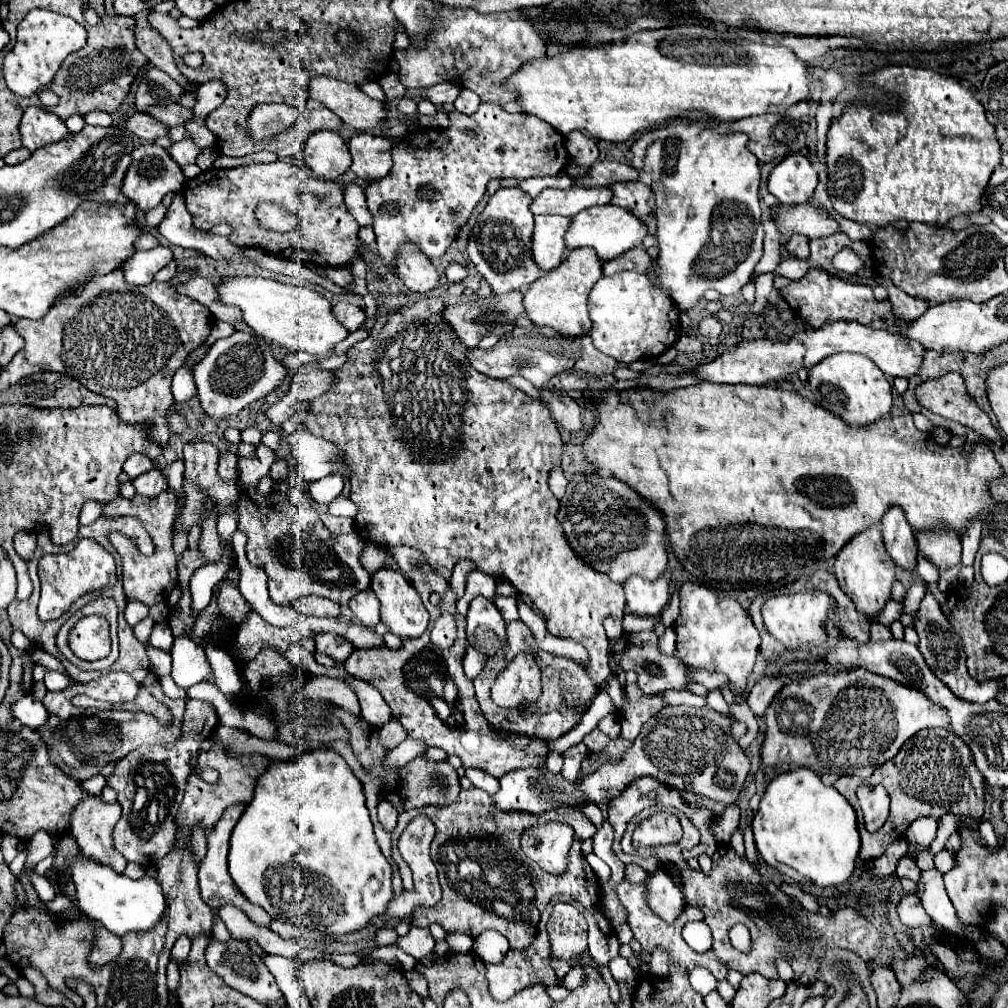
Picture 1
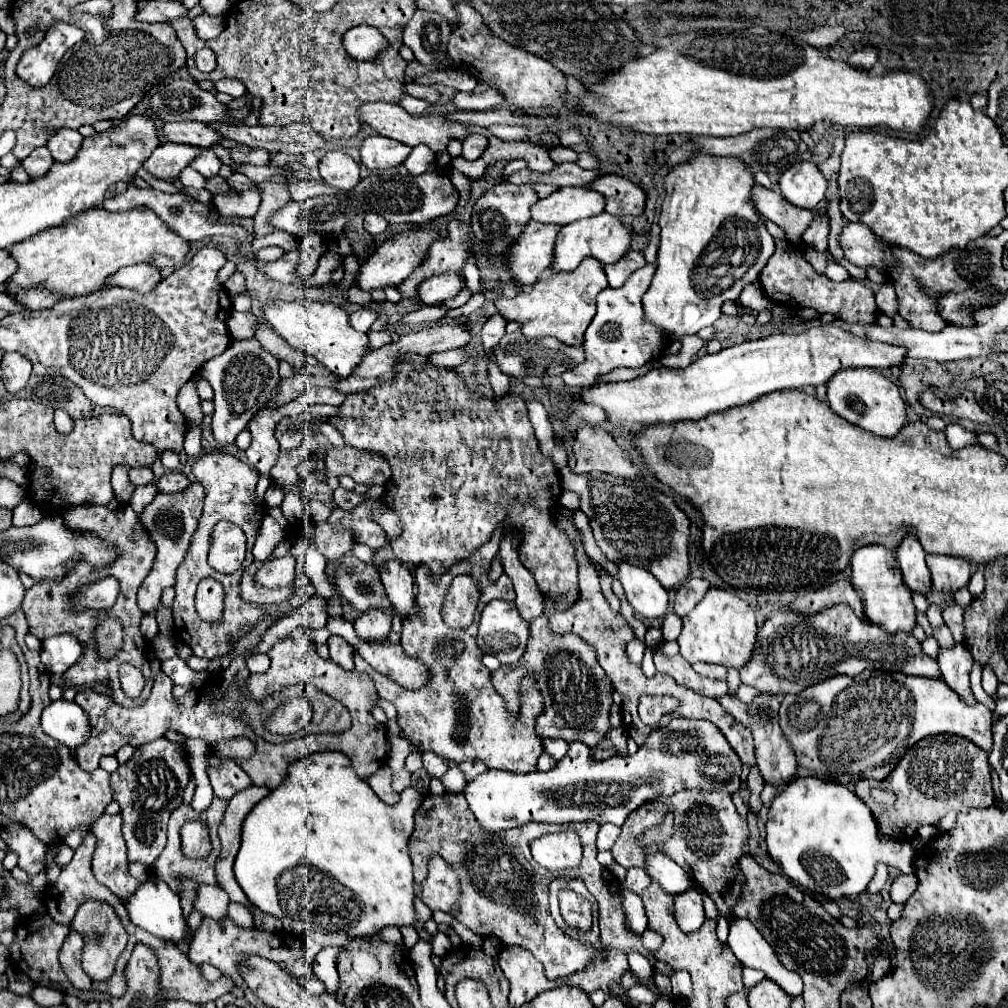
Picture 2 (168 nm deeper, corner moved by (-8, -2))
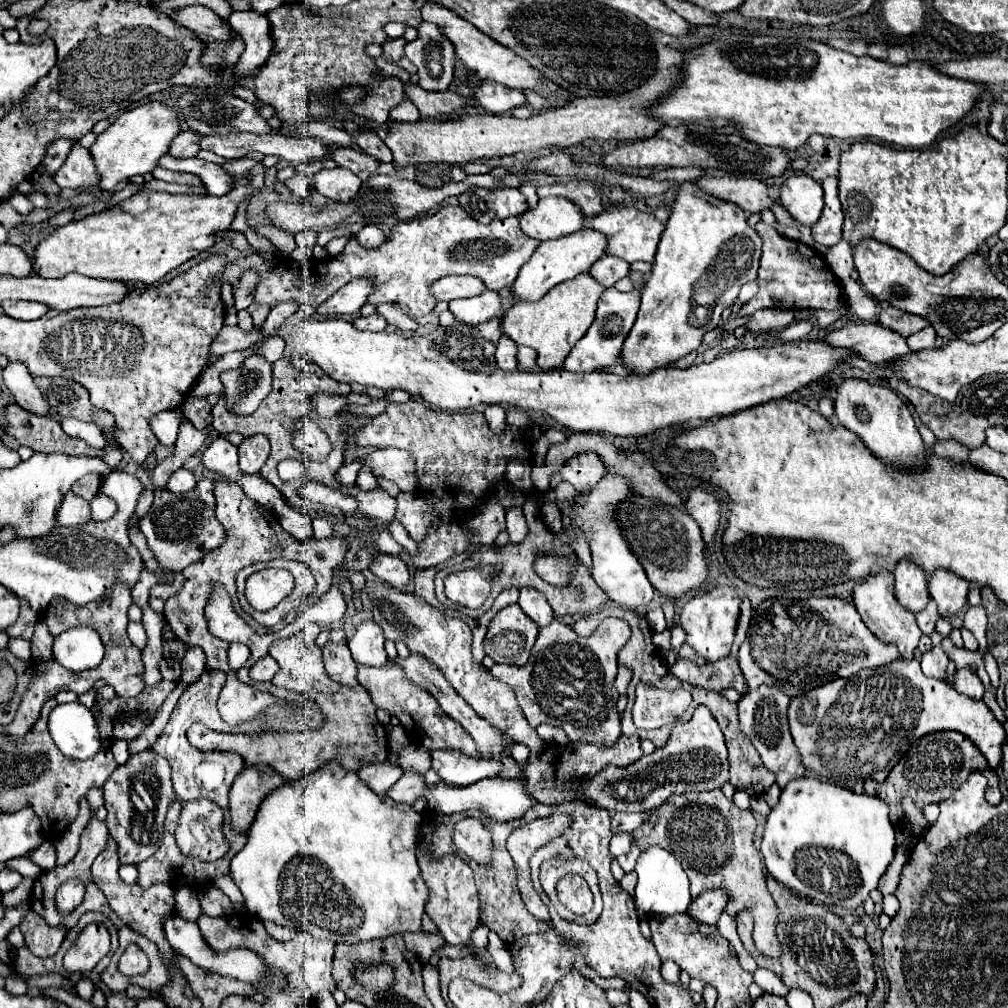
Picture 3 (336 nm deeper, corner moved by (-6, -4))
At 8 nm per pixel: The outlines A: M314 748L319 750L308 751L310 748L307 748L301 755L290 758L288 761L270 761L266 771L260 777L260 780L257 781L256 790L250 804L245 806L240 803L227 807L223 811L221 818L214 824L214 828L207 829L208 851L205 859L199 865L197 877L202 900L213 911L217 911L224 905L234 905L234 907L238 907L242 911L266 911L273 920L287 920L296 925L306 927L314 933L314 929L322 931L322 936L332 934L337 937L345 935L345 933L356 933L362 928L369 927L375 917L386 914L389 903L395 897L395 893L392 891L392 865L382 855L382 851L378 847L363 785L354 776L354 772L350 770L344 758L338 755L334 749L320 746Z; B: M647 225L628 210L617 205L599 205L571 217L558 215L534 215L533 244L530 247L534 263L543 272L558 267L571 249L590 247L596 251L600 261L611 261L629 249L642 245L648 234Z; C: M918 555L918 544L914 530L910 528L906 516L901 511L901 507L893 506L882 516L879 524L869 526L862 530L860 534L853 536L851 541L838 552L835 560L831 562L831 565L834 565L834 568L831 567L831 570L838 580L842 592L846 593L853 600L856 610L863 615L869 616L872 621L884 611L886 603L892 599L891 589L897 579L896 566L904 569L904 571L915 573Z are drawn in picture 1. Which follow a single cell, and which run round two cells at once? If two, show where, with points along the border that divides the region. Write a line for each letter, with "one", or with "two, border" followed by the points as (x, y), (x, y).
A: two, border (245, 806), (231, 830), (227, 871), (237, 888), (253, 904), (258, 904), (264, 910)
B: two, border (570, 217), (569, 224), (564, 233), (564, 243), (567, 251)
C: two, border (880, 523), (883, 545), (896, 565)

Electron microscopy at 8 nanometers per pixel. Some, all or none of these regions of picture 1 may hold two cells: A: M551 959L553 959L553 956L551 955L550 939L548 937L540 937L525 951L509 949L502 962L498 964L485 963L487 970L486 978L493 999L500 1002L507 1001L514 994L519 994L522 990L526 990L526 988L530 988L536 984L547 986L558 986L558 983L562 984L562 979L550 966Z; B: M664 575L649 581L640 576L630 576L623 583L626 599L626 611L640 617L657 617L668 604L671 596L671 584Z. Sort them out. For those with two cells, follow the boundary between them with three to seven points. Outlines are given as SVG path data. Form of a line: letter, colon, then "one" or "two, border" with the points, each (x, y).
A: one
B: one

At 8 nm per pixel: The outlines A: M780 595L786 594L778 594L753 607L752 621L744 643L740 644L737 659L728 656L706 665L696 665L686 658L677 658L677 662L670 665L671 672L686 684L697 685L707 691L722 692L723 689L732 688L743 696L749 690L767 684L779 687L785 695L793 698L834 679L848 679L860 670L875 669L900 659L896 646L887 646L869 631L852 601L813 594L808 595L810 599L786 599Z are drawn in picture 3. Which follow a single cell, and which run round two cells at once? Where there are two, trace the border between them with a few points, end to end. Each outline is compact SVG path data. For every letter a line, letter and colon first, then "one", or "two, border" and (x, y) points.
A: two, border (737, 659), (739, 669), (749, 689)

